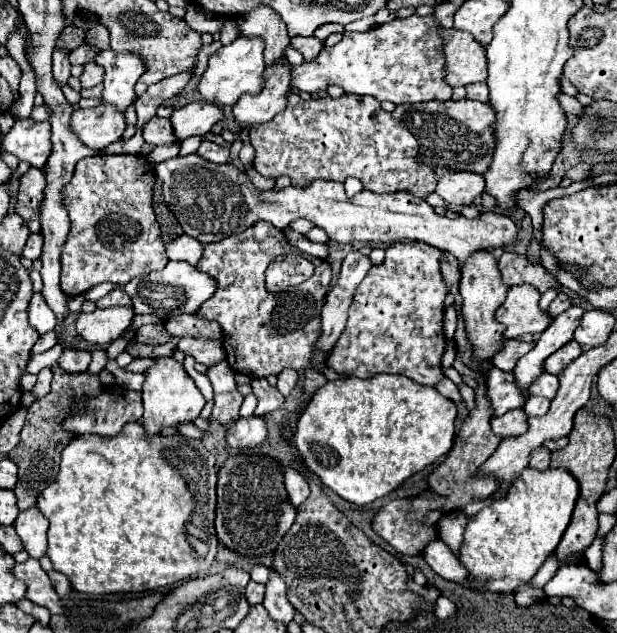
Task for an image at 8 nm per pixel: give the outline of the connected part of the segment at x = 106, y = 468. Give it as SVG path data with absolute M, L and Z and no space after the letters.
M125 424L121 434L85 434L71 440L61 454L57 480L37 500L37 508L49 520L47 556L53 568L69 576L73 588L85 594L147 592L167 588L193 574L207 572L215 560L215 482L217 466L213 454L201 440L181 434L155 434L145 440L141 424Z

